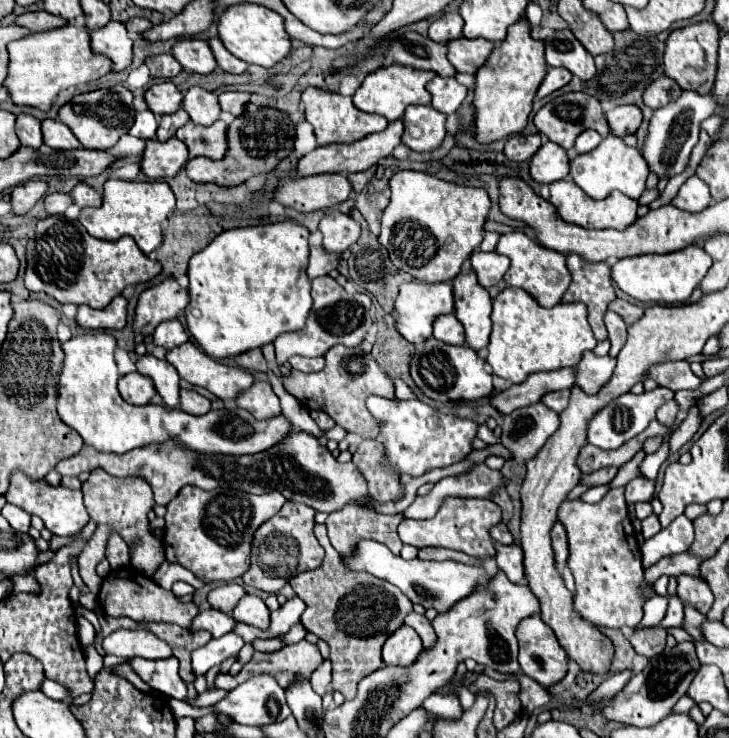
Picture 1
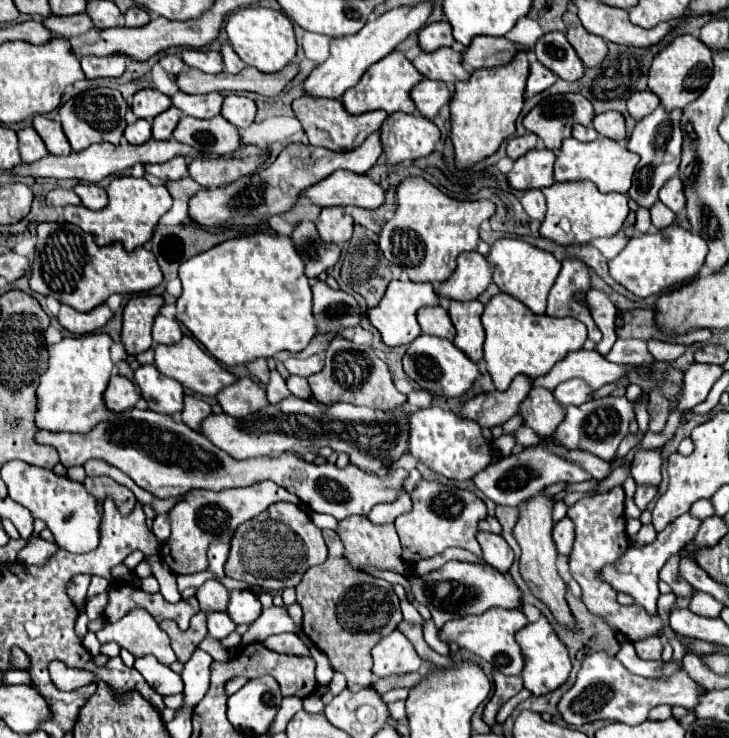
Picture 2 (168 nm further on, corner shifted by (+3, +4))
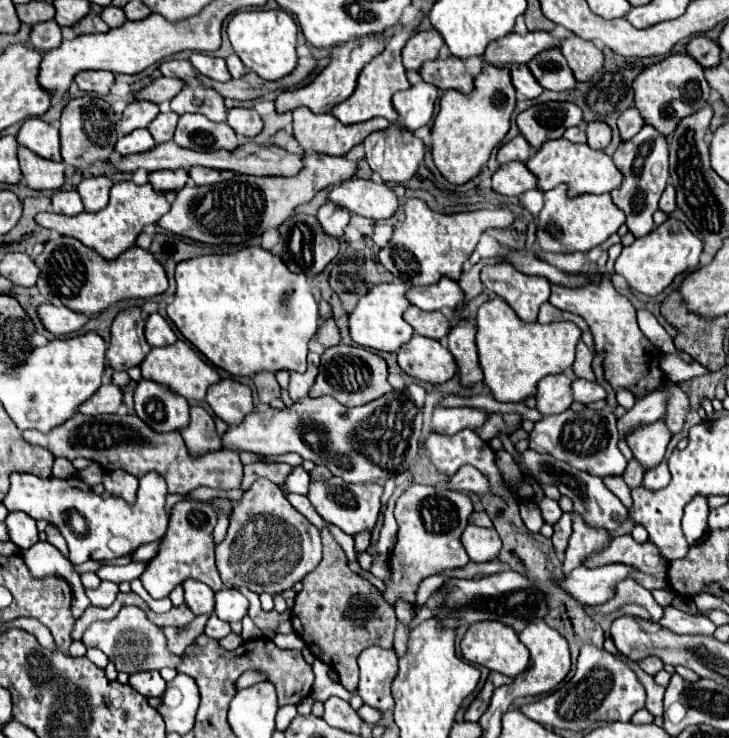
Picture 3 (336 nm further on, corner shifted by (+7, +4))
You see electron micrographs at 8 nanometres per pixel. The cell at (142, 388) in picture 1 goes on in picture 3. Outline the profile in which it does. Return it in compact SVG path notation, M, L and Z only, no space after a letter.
M107 384L101 386L89 400L85 400L77 412L81 414L89 414L89 416L97 416L97 414L113 414L119 410L119 406L123 404L123 394L115 384Z

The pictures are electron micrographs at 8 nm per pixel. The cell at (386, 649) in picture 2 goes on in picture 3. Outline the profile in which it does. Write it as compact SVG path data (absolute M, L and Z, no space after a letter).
M365 648L359 654L359 670L361 680L357 694L363 698L363 704L385 712L393 708L391 698L391 682L397 674L397 656L395 650L385 648Z

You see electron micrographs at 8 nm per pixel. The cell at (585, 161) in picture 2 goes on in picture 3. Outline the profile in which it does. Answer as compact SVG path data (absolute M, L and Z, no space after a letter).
M547 140L533 158L525 162L525 166L537 178L537 190L547 192L557 184L567 184L567 196L581 194L605 194L617 188L623 180L621 172L617 172L613 160L603 150L593 150L587 144L569 144L569 140Z

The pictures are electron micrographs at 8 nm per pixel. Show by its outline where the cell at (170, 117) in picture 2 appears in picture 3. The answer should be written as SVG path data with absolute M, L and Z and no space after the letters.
M165 112L165 114L159 114L149 126L147 130L151 132L151 136L155 138L157 144L161 142L169 142L175 134L175 126L177 126L177 120L179 116L175 112Z

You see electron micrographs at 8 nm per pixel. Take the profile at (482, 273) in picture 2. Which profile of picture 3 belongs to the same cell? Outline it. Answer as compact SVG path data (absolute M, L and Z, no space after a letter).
M441 278L431 286L411 286L405 298L421 310L443 310L455 308L463 300L463 292L455 280Z

